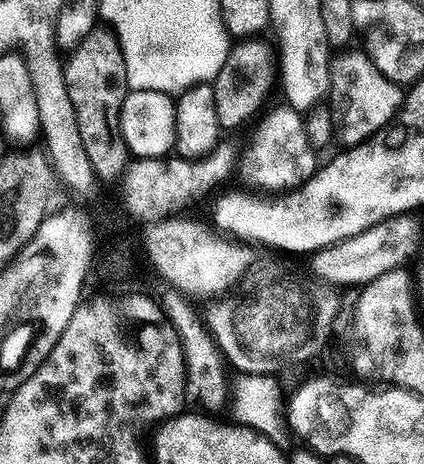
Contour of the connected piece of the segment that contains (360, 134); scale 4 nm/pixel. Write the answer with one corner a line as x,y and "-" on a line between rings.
357,50
350,56
348,54
340,54
340,56
331,61
330,64
330,89
336,95
336,100
340,103
340,116
338,112
338,136
345,141
345,145
351,146
360,143
361,140
367,140
369,136
376,135
385,126
391,125
397,119
398,113
404,106
405,89
401,85
396,84
390,78
386,78
382,74
382,70
378,70
378,66
374,66
374,62
363,51

